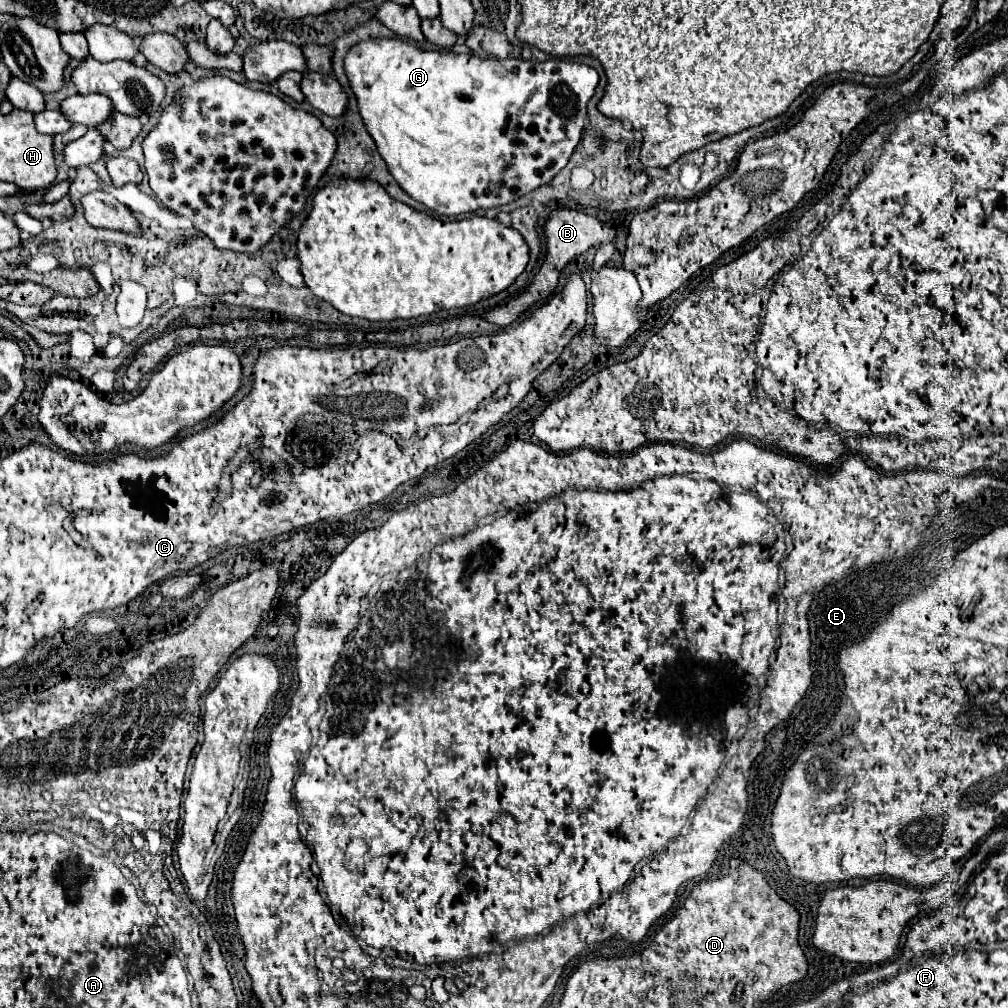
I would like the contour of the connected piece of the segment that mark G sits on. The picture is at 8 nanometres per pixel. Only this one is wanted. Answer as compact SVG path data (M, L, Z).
M369 38L357 42L345 56L345 74L349 78L351 90L357 98L357 108L359 114L365 122L367 132L375 140L377 152L385 160L391 176L401 184L401 188L413 198L425 204L429 210L439 212L441 216L459 216L467 212L475 212L479 208L497 208L503 204L509 204L517 200L519 196L525 196L527 192L547 184L555 174L559 174L565 164L569 162L575 146L581 140L583 128L587 124L587 102L595 92L595 86L599 82L597 72L587 66L587 64L577 64L571 60L563 58L551 58L545 62L535 62L535 60L523 60L523 58L505 58L505 60L495 60L487 58L483 60L481 56L475 54L455 54L449 50L419 50L413 44L403 42L401 38Z

